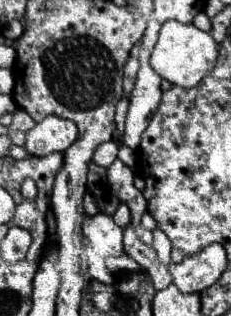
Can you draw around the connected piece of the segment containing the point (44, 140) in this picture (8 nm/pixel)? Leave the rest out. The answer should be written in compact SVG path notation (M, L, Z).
M49 115L39 121L31 131L27 131L25 149L31 155L43 157L55 151L65 151L77 139L77 127L69 119Z

